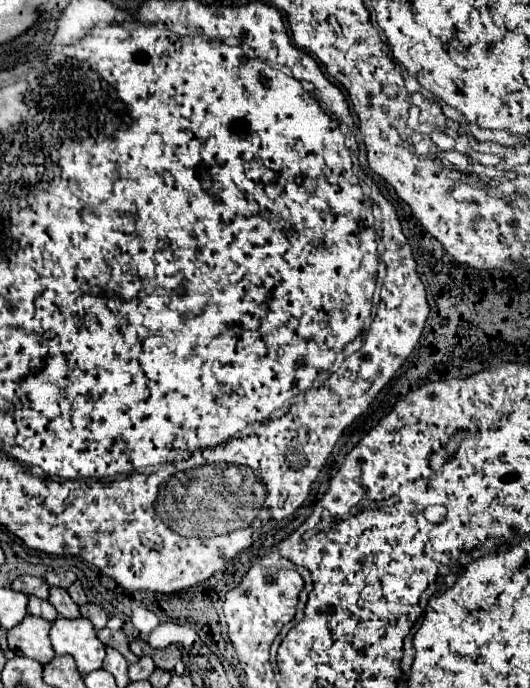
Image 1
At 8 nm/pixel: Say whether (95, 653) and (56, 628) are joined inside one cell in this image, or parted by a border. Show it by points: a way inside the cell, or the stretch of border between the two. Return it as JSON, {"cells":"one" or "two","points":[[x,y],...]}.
{"cells":"one","points":[[77,637]]}

